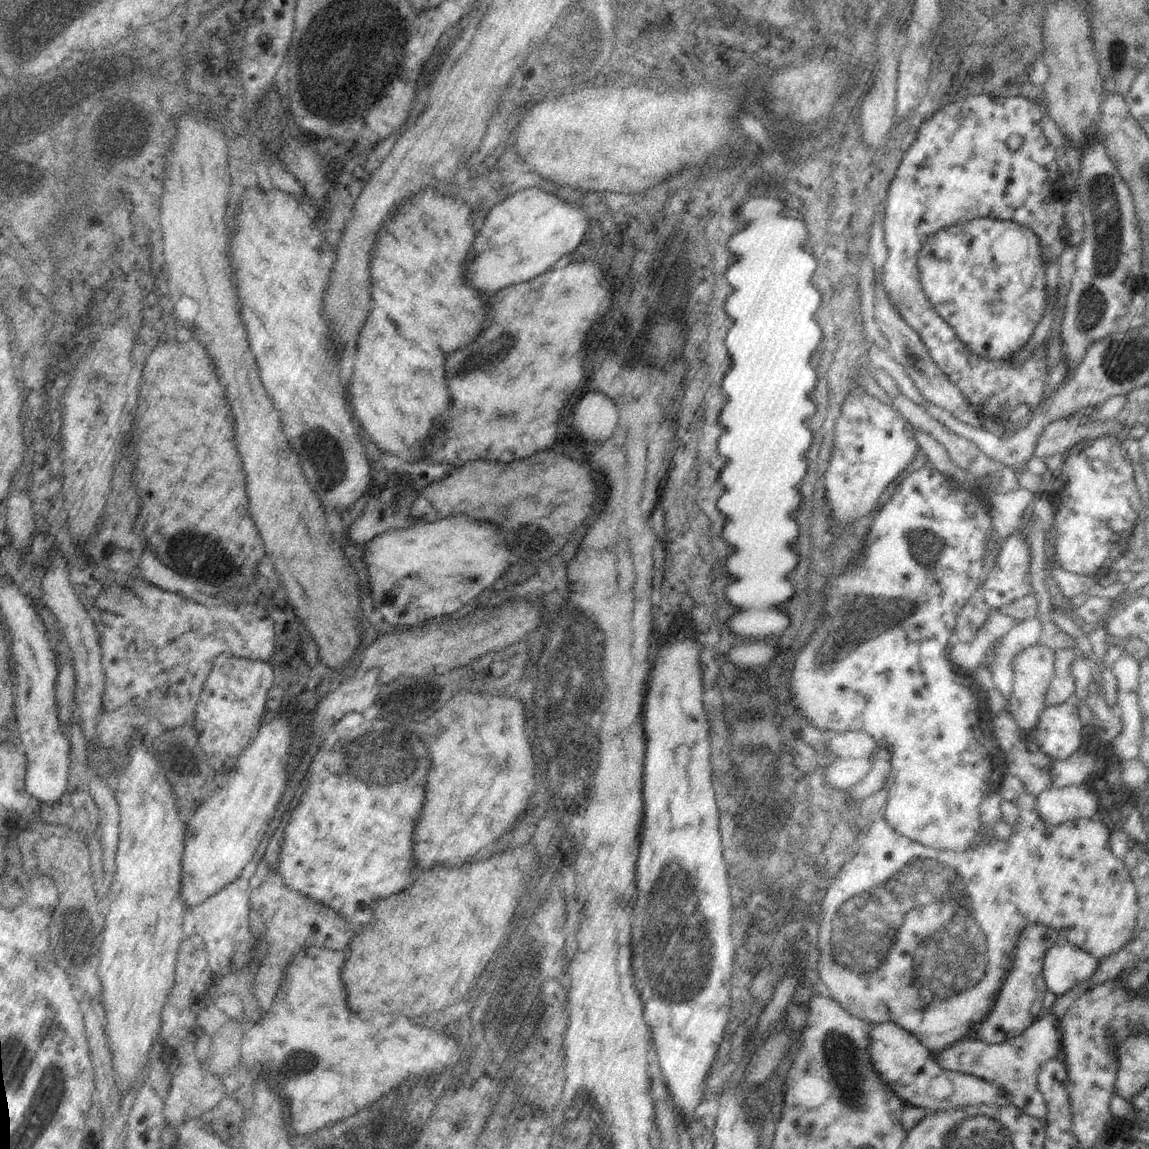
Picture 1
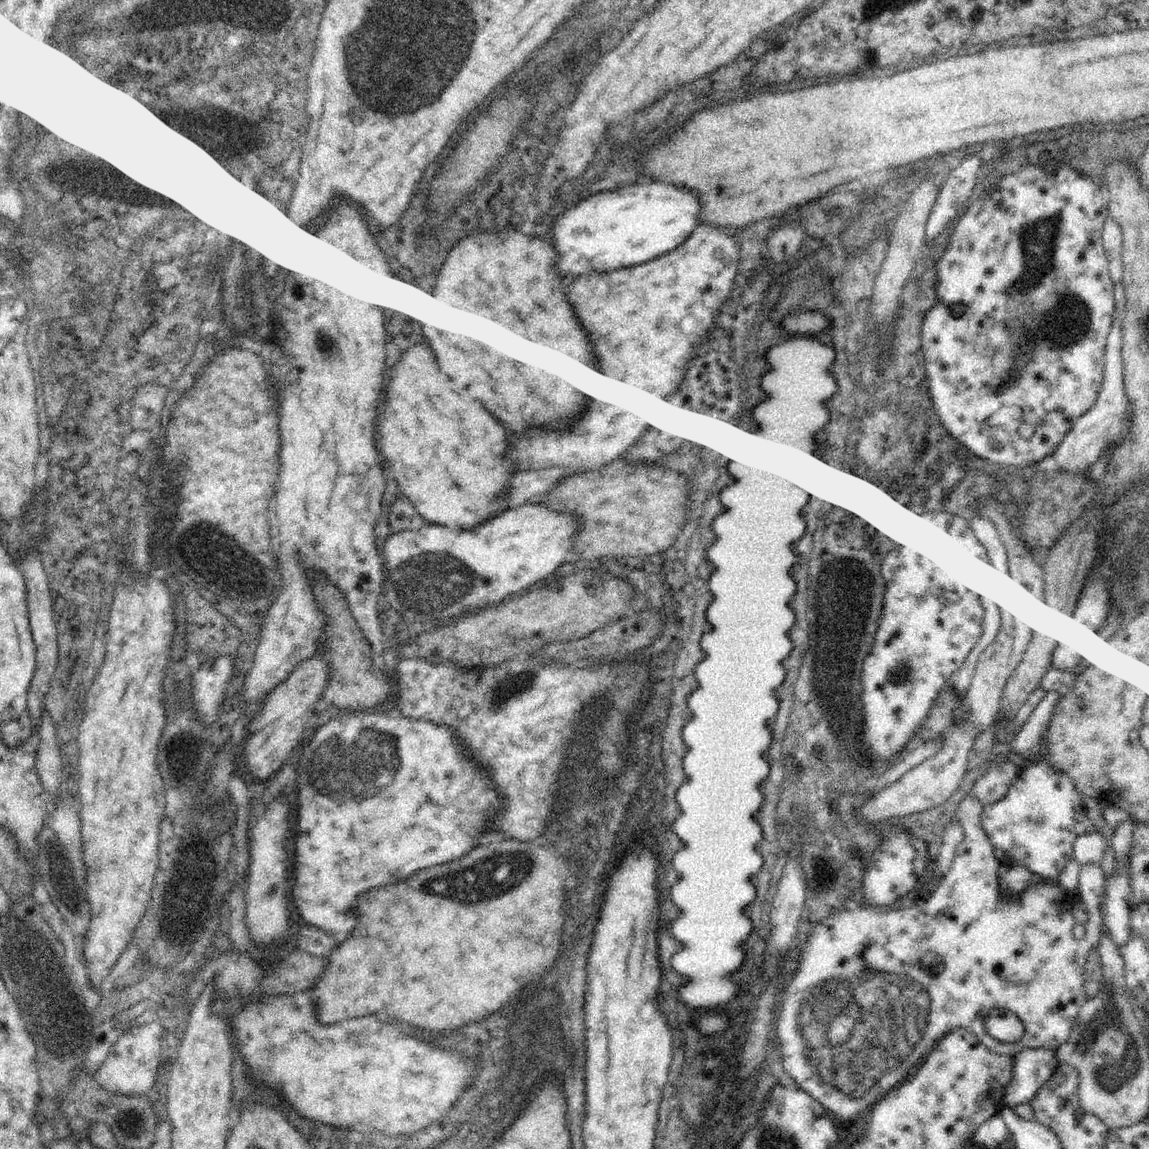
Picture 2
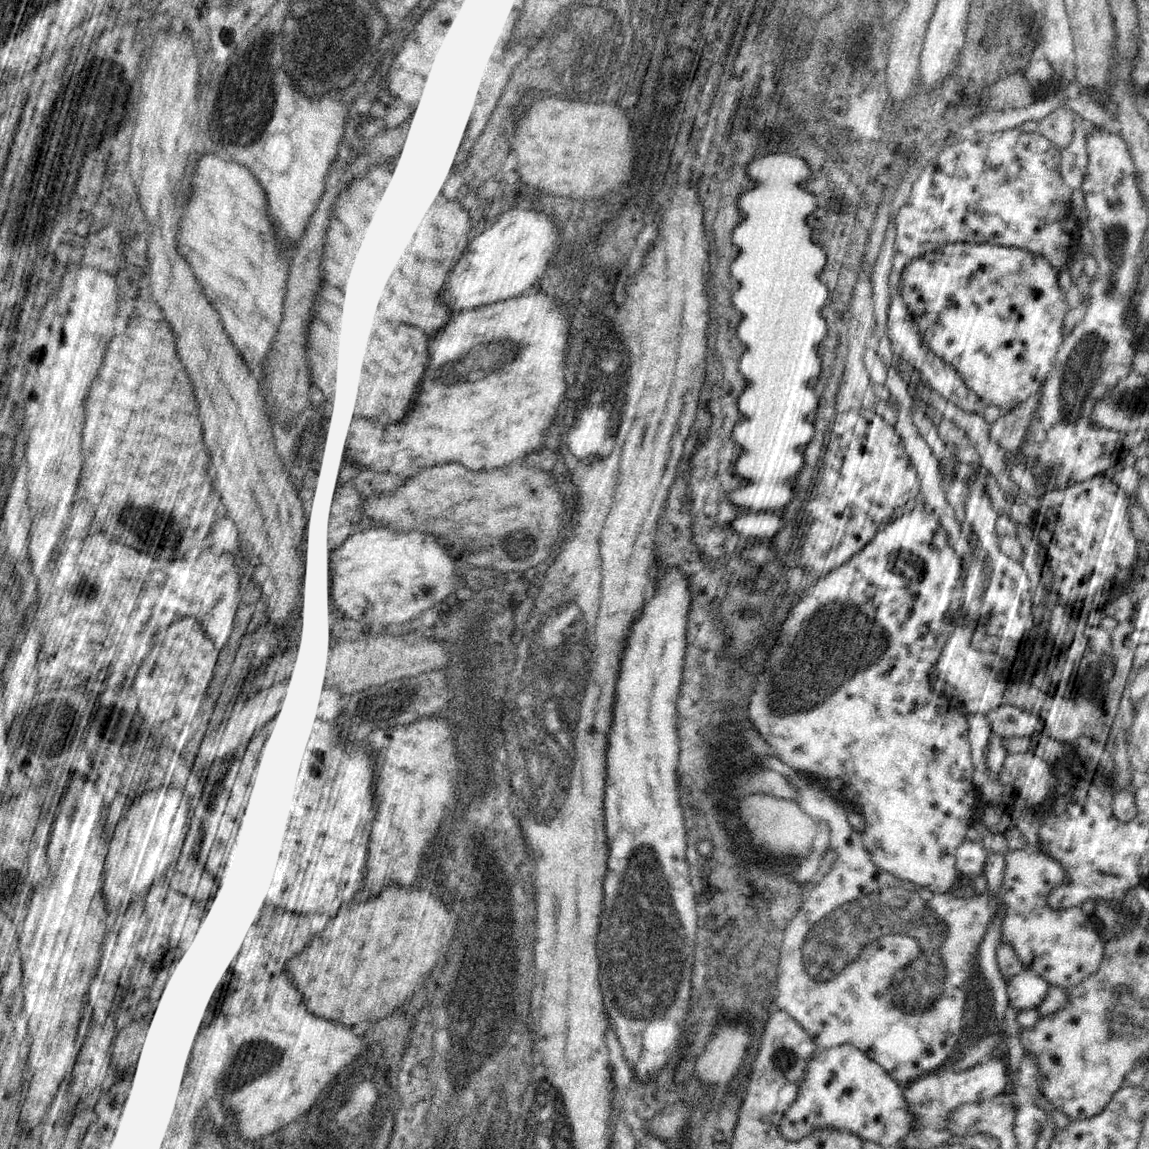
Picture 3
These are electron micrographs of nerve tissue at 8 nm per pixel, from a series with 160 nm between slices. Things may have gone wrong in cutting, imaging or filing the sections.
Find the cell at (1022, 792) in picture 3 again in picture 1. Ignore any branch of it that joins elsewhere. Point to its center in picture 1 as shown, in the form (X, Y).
(1058, 732)

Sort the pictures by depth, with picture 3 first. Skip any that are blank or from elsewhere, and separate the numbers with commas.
3, 1, 2

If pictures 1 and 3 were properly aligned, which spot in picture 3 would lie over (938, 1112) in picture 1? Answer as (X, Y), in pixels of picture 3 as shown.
(893, 1139)

